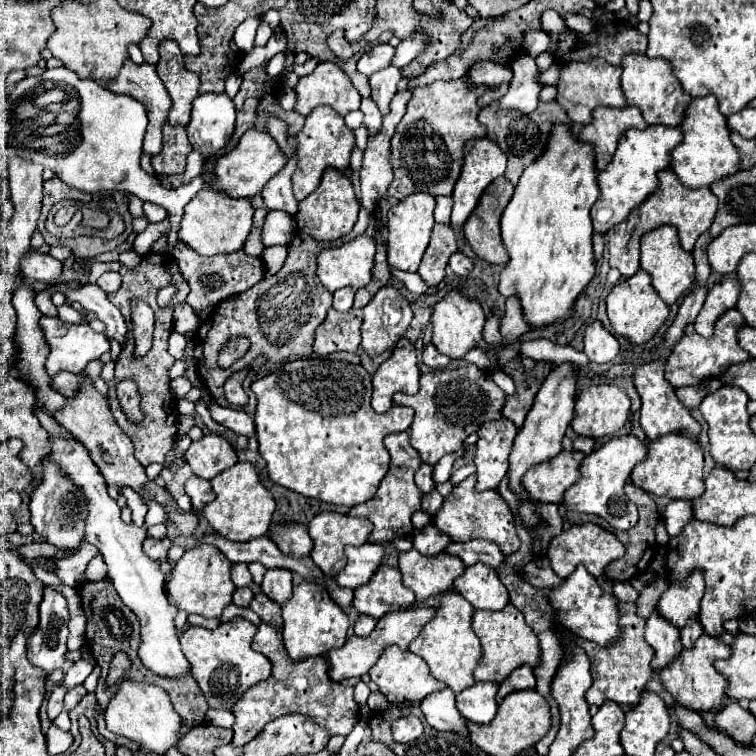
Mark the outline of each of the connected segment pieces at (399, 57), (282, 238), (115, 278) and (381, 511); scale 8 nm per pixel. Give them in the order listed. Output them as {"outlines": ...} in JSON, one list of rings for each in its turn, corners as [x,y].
{"outlines":[[[[423,30],[415,32],[415,36],[409,36],[405,38],[397,48],[395,48],[395,54],[393,54],[393,60],[391,64],[397,66],[397,68],[403,68],[407,66],[413,58],[417,58],[417,54],[421,54],[421,50],[427,48],[427,34]]],[[[271,210],[265,216],[261,242],[263,246],[275,246],[275,244],[289,244],[296,232],[296,223],[291,214],[283,210]]],[[[107,272],[107,274],[103,274],[103,276],[97,280],[97,284],[99,284],[105,292],[115,292],[115,290],[121,286],[121,276],[119,276],[117,272]]],[[[409,432],[387,434],[385,446],[391,454],[391,468],[389,468],[387,476],[383,478],[377,494],[369,502],[353,506],[347,512],[349,516],[363,516],[363,518],[369,518],[373,522],[373,532],[369,536],[369,542],[375,542],[375,544],[383,544],[383,542],[389,542],[393,538],[409,536],[413,530],[411,516],[413,516],[413,512],[421,510],[421,490],[417,490],[417,486],[413,482],[413,474],[415,474],[417,466],[421,466],[421,460],[419,460],[417,450],[409,444]]]]}

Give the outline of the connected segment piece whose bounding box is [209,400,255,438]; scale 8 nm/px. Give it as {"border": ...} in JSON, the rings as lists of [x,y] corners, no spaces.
{"border":[[[209,400],[209,414],[211,414],[211,418],[213,418],[217,424],[233,430],[235,434],[245,434],[245,436],[249,436],[249,438],[255,436],[253,418],[251,418],[247,412],[243,412],[243,410],[223,408],[223,406],[219,406],[217,402],[211,402],[211,400]]]}

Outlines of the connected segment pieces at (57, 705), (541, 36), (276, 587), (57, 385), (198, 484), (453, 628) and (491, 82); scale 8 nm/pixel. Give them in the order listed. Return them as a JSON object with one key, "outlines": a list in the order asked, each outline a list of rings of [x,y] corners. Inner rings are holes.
{"outlines":[[[[57,686],[51,696],[49,696],[49,702],[47,702],[47,714],[51,720],[55,720],[59,716],[59,712],[63,710],[63,696],[67,694],[67,688],[65,686]]],[[[542,30],[525,32],[523,40],[526,53],[532,58],[536,58],[539,54],[546,51],[550,42],[547,33]]],[[[269,568],[261,582],[261,590],[271,600],[283,604],[291,594],[291,572],[285,568]]],[[[61,372],[61,374],[55,374],[51,378],[51,388],[61,392],[65,398],[71,398],[75,392],[77,392],[77,386],[85,380],[87,376],[85,374],[69,374],[69,372]]],[[[191,476],[185,482],[185,494],[191,498],[191,506],[197,512],[203,510],[215,498],[215,492],[211,490],[211,482],[203,480],[203,478],[197,478],[197,476]]],[[[449,590],[441,594],[433,622],[427,622],[421,634],[409,646],[409,652],[421,656],[427,662],[431,674],[437,680],[445,682],[455,694],[475,684],[473,670],[481,658],[481,646],[479,638],[471,628],[471,616],[473,616],[473,606],[459,592]]],[[[477,62],[469,70],[469,76],[475,84],[485,84],[485,86],[499,86],[499,84],[509,84],[513,78],[513,72],[505,64],[495,64],[495,62]]]]}

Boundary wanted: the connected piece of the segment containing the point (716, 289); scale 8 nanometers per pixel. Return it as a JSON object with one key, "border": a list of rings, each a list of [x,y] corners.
{"border":[[[725,278],[719,284],[715,284],[701,308],[701,312],[695,318],[695,330],[697,334],[709,338],[713,334],[713,322],[729,308],[735,308],[737,298],[739,298],[739,282],[737,278]]]}

